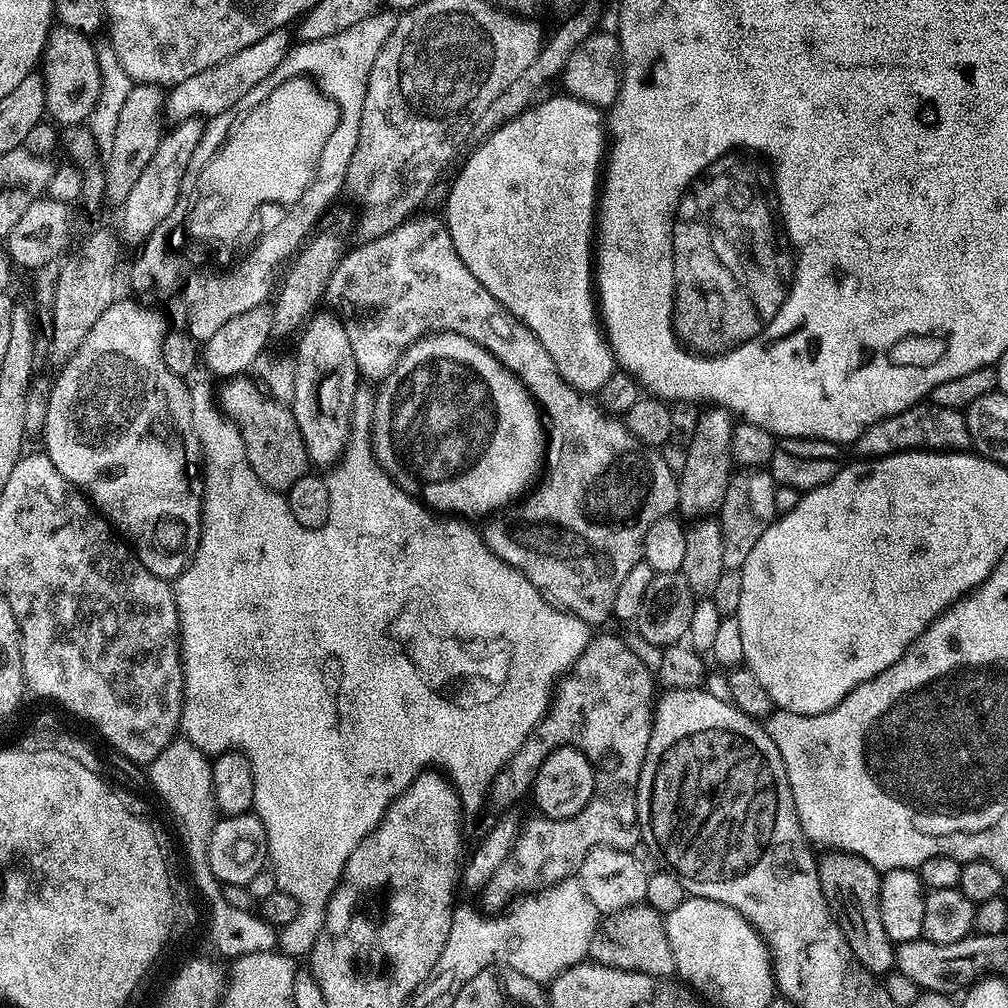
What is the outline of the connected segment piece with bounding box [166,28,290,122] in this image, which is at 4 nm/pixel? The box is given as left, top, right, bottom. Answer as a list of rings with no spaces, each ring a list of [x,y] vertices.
[[[288,28],[274,30],[266,34],[266,38],[258,38],[254,46],[246,46],[246,50],[238,50],[238,54],[218,62],[218,66],[210,66],[210,70],[202,70],[202,74],[186,78],[186,82],[171,85],[166,98],[167,119],[179,122],[191,116],[211,118],[235,108],[240,99],[250,94],[250,90],[254,90],[254,86],[262,83],[267,76],[274,74],[276,67],[288,57],[288,34]]]

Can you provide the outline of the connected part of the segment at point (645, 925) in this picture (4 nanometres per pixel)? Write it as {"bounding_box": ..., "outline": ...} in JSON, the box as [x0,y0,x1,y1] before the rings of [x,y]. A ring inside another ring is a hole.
{"bounding_box":[587,903,676,978],"outline":[[[646,903],[607,913],[597,923],[594,938],[590,938],[587,959],[593,964],[601,964],[614,970],[630,970],[665,978],[671,977],[676,971],[674,950],[670,950],[670,938],[666,938],[664,916]]]}

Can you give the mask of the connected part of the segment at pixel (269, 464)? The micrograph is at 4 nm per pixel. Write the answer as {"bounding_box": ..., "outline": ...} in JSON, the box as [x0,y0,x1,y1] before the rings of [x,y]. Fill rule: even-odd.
{"bounding_box":[218,378,310,493],"outline":[[[232,378],[227,381],[224,389],[219,389],[218,403],[225,415],[228,415],[238,426],[242,434],[242,442],[246,446],[246,458],[258,474],[258,478],[266,487],[276,492],[287,493],[298,478],[309,471],[310,461],[302,442],[302,434],[298,430],[298,422],[292,419],[289,405],[273,400],[259,387],[255,388],[248,378]]]}

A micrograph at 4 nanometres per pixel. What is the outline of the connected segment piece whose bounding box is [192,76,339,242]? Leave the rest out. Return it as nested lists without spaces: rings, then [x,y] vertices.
[[[301,76],[296,78],[296,84],[284,84],[284,88],[280,88],[280,92],[276,92],[276,96],[272,96],[272,100],[268,100],[268,104],[264,104],[264,108],[256,108],[256,112],[252,112],[252,116],[248,116],[248,120],[244,120],[244,124],[240,124],[240,132],[236,132],[236,136],[232,136],[232,140],[228,140],[228,148],[224,148],[224,152],[220,152],[220,156],[216,156],[216,160],[208,165],[208,172],[204,172],[204,180],[200,181],[200,200],[196,200],[196,212],[192,212],[192,228],[196,228],[196,232],[200,232],[201,238],[205,242],[216,242],[212,240],[220,239],[224,242],[227,236],[244,234],[244,220],[248,220],[248,212],[254,211],[255,208],[262,203],[263,200],[296,200],[296,196],[300,196],[300,188],[304,188],[304,184],[308,180],[309,174],[315,174],[312,171],[312,164],[316,164],[316,156],[320,156],[320,148],[324,148],[324,140],[328,140],[328,132],[334,132],[332,124],[337,124],[339,120],[339,112],[336,104],[329,100],[314,84],[300,84]]]

